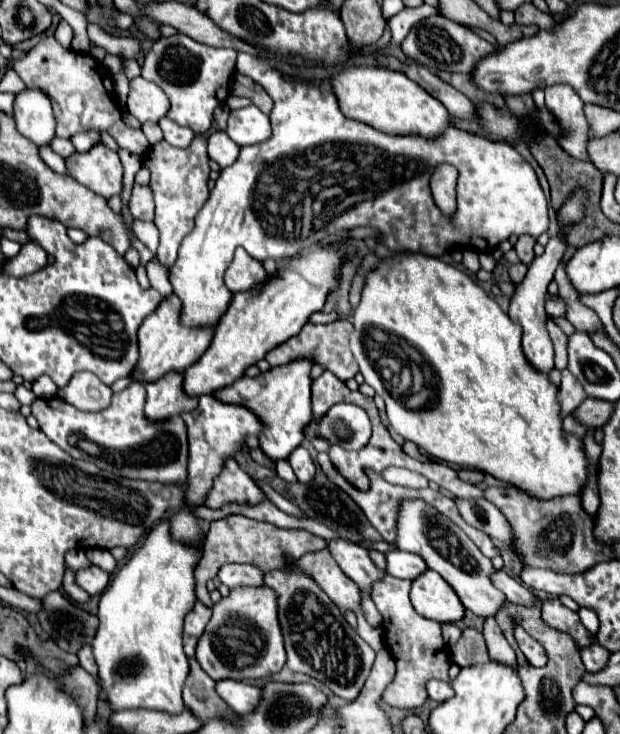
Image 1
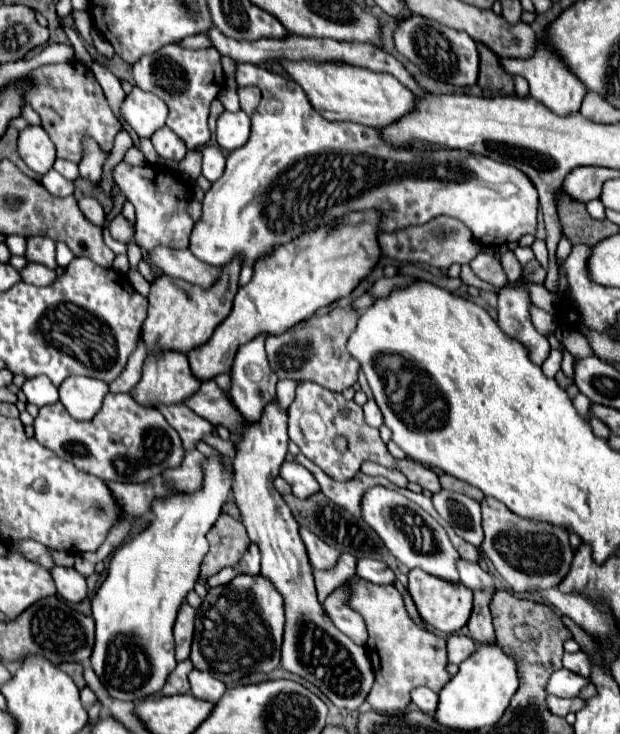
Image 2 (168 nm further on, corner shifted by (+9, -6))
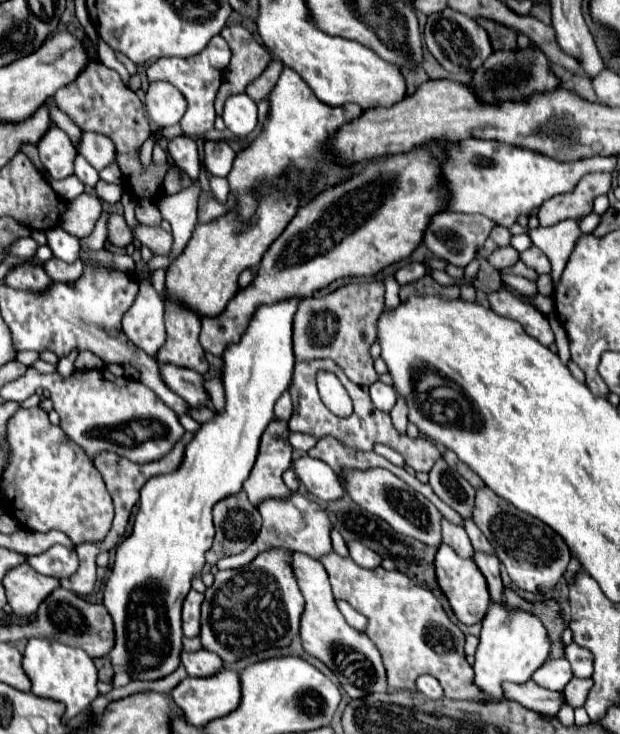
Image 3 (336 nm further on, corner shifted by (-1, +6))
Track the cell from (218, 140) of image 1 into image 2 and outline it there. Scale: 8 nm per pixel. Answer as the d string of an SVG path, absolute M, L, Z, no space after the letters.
M205 146L201 150L201 156L203 156L203 176L209 182L215 182L225 170L225 156L217 146Z

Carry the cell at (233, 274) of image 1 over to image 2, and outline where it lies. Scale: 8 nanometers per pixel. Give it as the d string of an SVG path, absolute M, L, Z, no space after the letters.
M165 246L153 248L147 254L149 264L159 268L163 274L171 278L181 278L201 288L209 288L219 278L219 268L197 260L189 250L173 250Z

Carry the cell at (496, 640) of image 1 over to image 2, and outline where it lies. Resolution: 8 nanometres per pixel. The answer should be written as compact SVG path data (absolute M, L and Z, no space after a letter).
M489 588L475 592L475 600L473 600L473 612L469 618L469 632L471 638L477 644L485 644L485 642L495 642L495 630L491 624L491 612L489 612L489 602L493 598L495 592L489 592Z

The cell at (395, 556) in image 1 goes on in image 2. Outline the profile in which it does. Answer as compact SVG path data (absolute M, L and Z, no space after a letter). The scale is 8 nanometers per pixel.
M361 558L357 562L355 574L373 584L393 584L393 580L395 580L395 574L387 568L387 564L379 562L379 560L371 560L371 558Z

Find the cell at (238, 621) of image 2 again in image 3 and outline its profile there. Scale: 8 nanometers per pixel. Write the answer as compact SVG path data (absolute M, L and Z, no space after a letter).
M289 550L263 552L243 568L215 574L215 582L211 588L207 588L205 602L201 606L201 636L199 636L201 644L205 650L219 654L223 662L237 662L241 658L247 658L249 654L257 654L269 648L287 648L299 632L303 604L305 604L303 594L291 570L291 552Z

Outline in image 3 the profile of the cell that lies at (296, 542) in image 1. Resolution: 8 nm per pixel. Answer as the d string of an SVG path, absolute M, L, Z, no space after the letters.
M241 490L227 500L221 500L215 506L213 522L217 528L215 542L207 552L207 562L213 566L217 560L243 552L261 530L261 514L247 500L247 494Z

